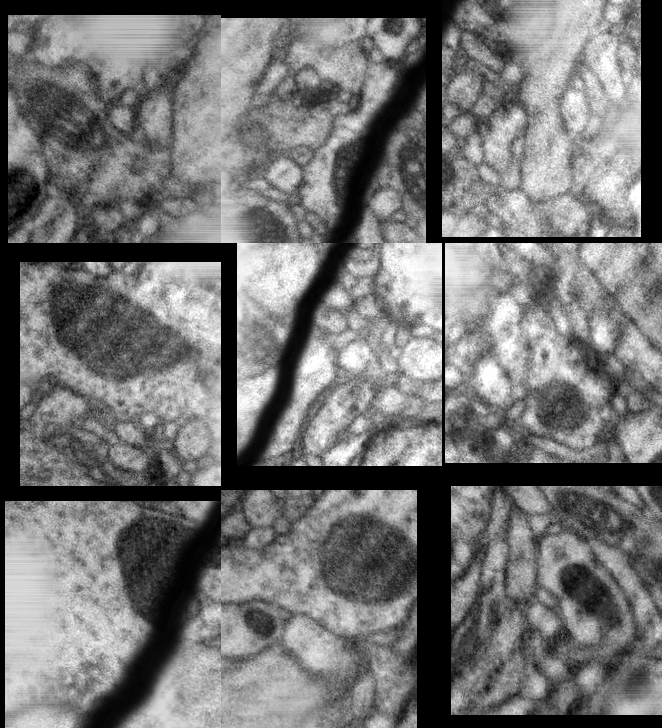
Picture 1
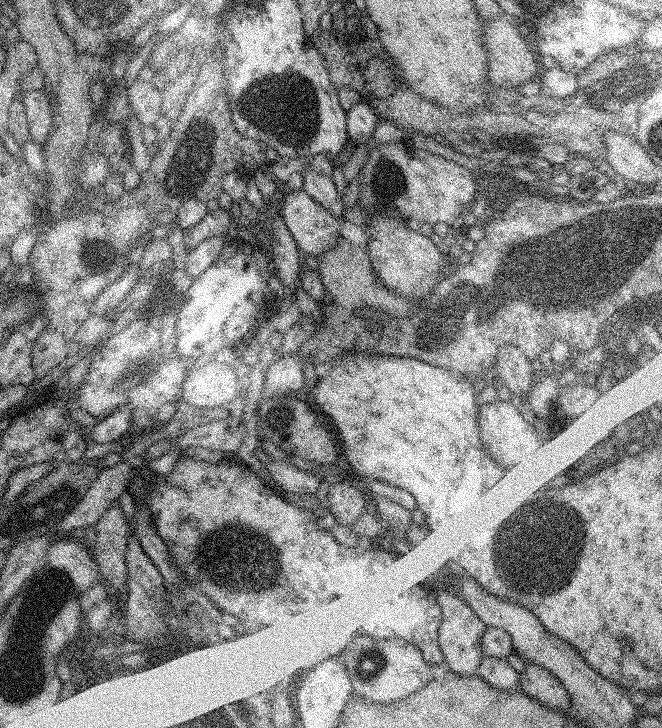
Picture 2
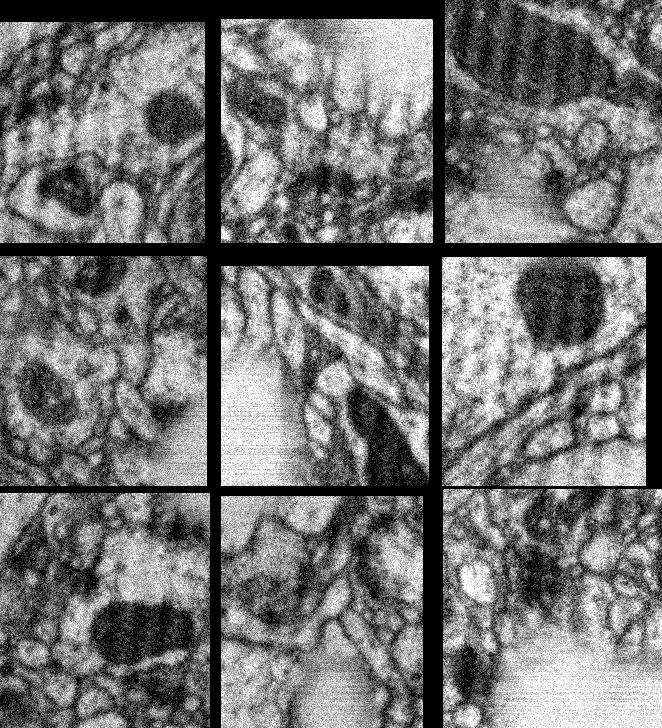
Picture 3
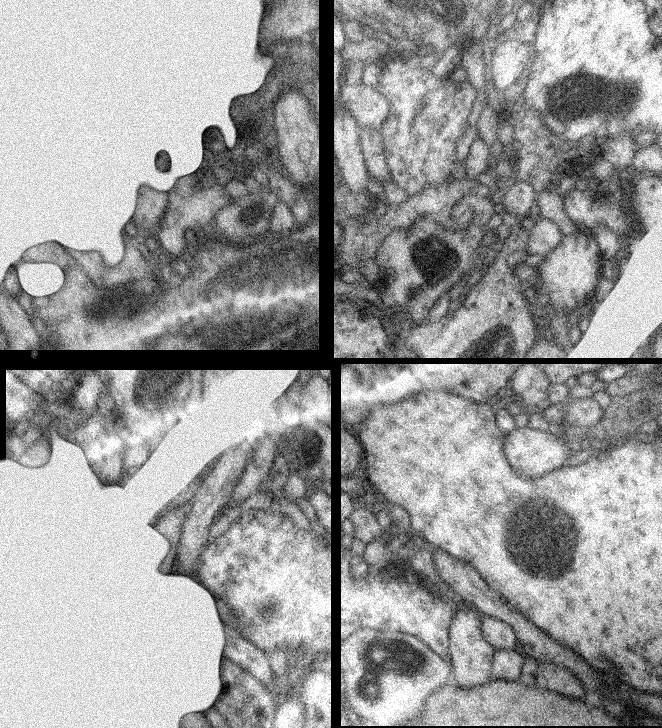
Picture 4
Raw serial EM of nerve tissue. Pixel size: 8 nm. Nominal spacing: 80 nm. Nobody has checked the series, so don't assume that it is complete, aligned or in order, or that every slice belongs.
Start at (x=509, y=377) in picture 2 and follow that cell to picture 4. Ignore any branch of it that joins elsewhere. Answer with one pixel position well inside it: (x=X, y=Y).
(x=527, y=380)

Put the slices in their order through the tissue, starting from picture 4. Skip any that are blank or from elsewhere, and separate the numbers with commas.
4, 3, 2, 1

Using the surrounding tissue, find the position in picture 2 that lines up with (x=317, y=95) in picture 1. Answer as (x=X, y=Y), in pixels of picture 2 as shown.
(x=329, y=32)

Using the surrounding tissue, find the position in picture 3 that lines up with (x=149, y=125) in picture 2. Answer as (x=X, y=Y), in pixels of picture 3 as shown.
(x=508, y=638)

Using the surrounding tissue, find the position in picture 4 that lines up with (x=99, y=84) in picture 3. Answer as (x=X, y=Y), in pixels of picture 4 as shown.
(x=345, y=556)

